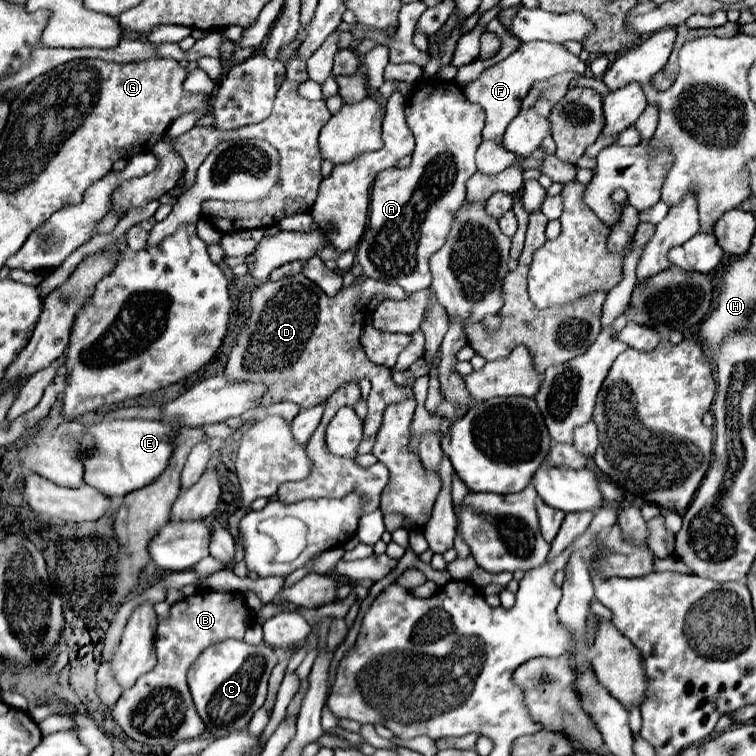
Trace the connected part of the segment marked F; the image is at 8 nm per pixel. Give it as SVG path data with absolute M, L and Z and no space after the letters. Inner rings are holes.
M545 41L523 43L505 61L489 67L489 69L485 69L483 75L477 81L473 81L471 85L467 85L463 89L465 95L467 95L467 99L473 101L473 103L479 103L483 107L483 111L487 113L485 129L483 129L483 139L493 139L493 141L501 143L501 137L503 137L507 125L519 113L519 105L525 99L525 95L529 93L531 85L535 81L549 79L549 77L565 73L565 71L575 71L575 73L583 75L585 63L579 57L575 57L573 53L569 53L563 45L545 43Z

